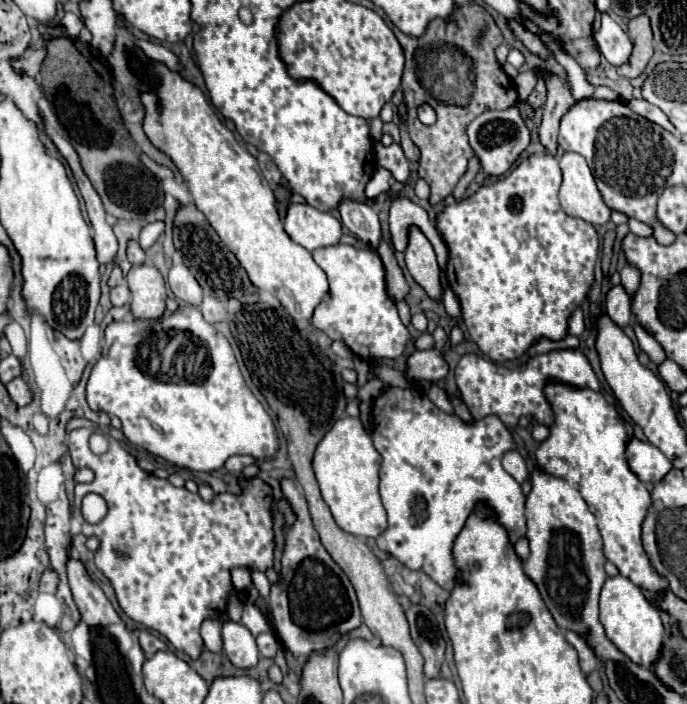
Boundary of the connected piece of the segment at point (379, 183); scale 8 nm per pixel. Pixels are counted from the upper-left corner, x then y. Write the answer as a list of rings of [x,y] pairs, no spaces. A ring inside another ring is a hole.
[[[378,168],[376,172],[374,172],[374,176],[372,176],[372,180],[366,184],[366,198],[368,200],[372,200],[372,198],[376,198],[378,194],[384,194],[384,192],[388,192],[388,188],[390,188],[390,184],[388,184],[388,180],[392,178],[392,174],[386,170],[386,168]]]

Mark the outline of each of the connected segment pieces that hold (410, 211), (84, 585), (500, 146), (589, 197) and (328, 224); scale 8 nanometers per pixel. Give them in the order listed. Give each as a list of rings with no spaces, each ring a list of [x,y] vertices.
[[[402,198],[394,199],[390,206],[390,234],[392,234],[392,246],[396,252],[404,252],[408,244],[408,226],[416,224],[420,230],[428,236],[433,248],[436,248],[436,258],[441,270],[447,266],[449,253],[446,244],[442,242],[440,234],[436,232],[434,224],[428,220],[428,214],[422,206],[416,206],[414,202]]]
[[[70,558],[68,562],[68,580],[72,588],[74,602],[82,614],[82,620],[88,626],[108,626],[118,622],[110,600],[104,596],[100,586],[86,574],[86,568],[80,560]]]
[[[516,106],[508,110],[490,110],[490,112],[480,114],[478,118],[470,122],[468,138],[470,138],[470,146],[476,150],[476,156],[480,158],[482,170],[488,176],[504,174],[530,144],[530,132]]]
[[[566,152],[562,158],[560,158],[560,168],[562,168],[562,186],[560,186],[560,206],[562,210],[568,214],[568,216],[574,216],[574,218],[582,218],[586,222],[590,222],[592,226],[602,226],[610,220],[610,208],[604,204],[598,188],[596,188],[596,182],[594,182],[594,176],[584,160],[584,156],[580,154],[574,154],[574,152]]]
[[[290,204],[284,228],[288,236],[306,250],[338,244],[342,236],[342,224],[330,212],[316,210],[310,204]]]

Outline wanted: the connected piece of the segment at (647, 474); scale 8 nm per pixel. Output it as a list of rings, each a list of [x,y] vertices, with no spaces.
[[[630,438],[626,444],[626,460],[630,470],[642,480],[642,482],[660,482],[670,470],[670,460],[650,442],[642,442],[638,438]]]

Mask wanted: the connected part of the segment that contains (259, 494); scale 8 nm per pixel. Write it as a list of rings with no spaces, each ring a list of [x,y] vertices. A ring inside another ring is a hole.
[[[78,428],[78,430],[72,430],[72,432],[68,434],[68,440],[70,440],[68,452],[70,452],[70,458],[72,458],[74,468],[92,468],[94,474],[96,474],[94,482],[90,482],[90,484],[76,484],[76,496],[74,496],[76,500],[74,500],[74,512],[72,512],[72,514],[74,514],[76,520],[80,520],[80,524],[82,524],[82,534],[84,534],[84,536],[98,536],[98,538],[100,538],[100,548],[96,550],[96,566],[98,566],[98,570],[112,582],[112,588],[114,588],[114,592],[116,592],[116,600],[118,600],[122,612],[124,612],[126,616],[130,616],[132,620],[144,624],[146,628],[152,628],[152,630],[160,632],[164,638],[168,638],[168,640],[172,642],[172,646],[174,646],[176,650],[186,652],[192,660],[196,660],[196,658],[200,656],[202,646],[204,646],[202,636],[200,636],[200,624],[202,624],[206,618],[220,618],[220,616],[226,612],[226,600],[228,600],[228,596],[234,592],[232,578],[230,578],[230,570],[232,570],[234,566],[244,566],[244,568],[256,568],[256,570],[266,572],[266,568],[272,566],[272,560],[274,560],[274,532],[272,532],[272,514],[270,514],[270,502],[272,502],[272,498],[270,498],[270,488],[268,488],[260,478],[252,478],[252,480],[244,482],[244,492],[242,492],[240,496],[234,496],[234,494],[218,494],[212,502],[204,502],[198,494],[188,492],[186,488],[176,488],[176,486],[172,486],[168,480],[162,480],[162,478],[158,478],[158,476],[142,470],[142,468],[136,464],[134,456],[130,456],[130,454],[120,446],[120,442],[114,440],[112,436],[108,436],[108,438],[110,438],[110,450],[108,450],[106,454],[102,454],[102,456],[96,456],[96,454],[90,450],[90,446],[88,446],[88,438],[90,438],[92,432],[94,432],[94,430],[90,430],[90,428]],[[86,492],[100,494],[100,496],[106,500],[106,504],[108,504],[108,514],[106,514],[98,524],[88,524],[88,522],[82,518],[82,514],[80,514],[80,502],[82,502],[82,498],[86,496]]]

